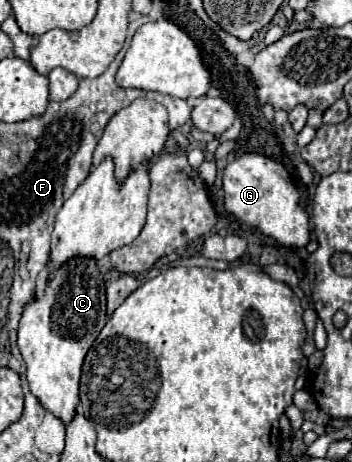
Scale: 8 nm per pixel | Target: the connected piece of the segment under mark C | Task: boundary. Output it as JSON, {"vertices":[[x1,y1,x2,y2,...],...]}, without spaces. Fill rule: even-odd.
{"vertices":[[95,258,67,260,49,276,43,294,23,306,17,344,27,366,31,394,63,422,69,422,75,414,81,364,105,322,105,276,97,268]]}

